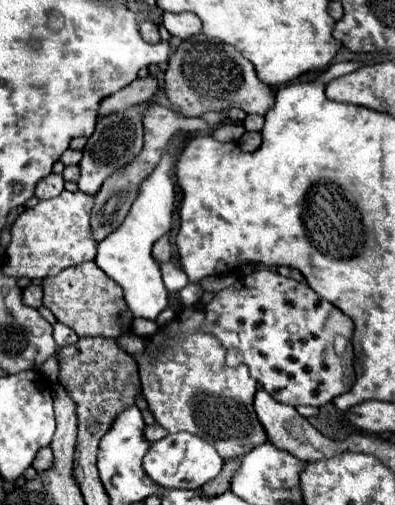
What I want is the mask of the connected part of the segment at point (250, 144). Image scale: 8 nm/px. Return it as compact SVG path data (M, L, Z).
M245 132L239 138L239 148L243 152L253 152L253 150L257 150L259 144L261 144L261 134L259 132Z

